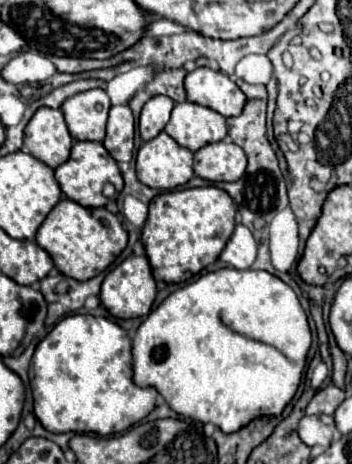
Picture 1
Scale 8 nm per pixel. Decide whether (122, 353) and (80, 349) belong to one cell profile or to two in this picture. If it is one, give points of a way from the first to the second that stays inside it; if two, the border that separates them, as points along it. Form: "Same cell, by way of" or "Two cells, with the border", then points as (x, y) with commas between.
Same cell, by way of (123, 353), (125, 344)

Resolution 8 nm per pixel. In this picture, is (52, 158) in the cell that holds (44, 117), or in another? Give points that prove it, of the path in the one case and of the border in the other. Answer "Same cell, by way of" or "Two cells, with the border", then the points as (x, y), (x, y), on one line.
Same cell, by way of (52, 148)

